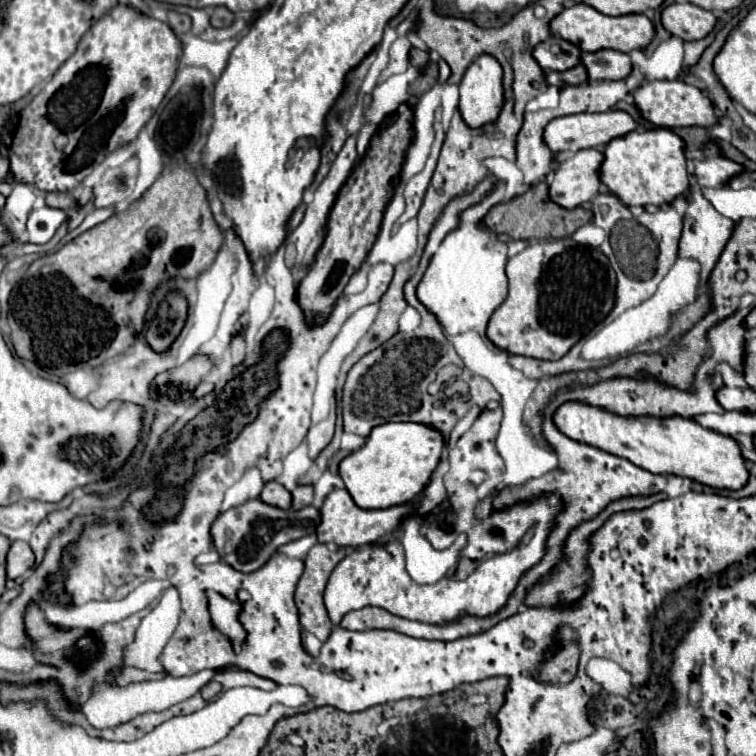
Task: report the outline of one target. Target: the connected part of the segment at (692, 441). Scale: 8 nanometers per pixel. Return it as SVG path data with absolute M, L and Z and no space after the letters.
M565 403L555 413L555 425L571 439L625 457L651 473L689 477L697 483L729 491L737 491L749 481L747 459L743 457L739 443L733 437L701 427L693 419L623 419L607 411L599 411L599 407L587 407L585 403Z

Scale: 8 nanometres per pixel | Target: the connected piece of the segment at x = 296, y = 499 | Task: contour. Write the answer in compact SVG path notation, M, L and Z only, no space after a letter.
M299 485L291 495L293 495L293 505L291 505L291 509L293 509L293 511L303 509L303 507L311 505L311 501L313 501L313 487L311 487L311 485Z

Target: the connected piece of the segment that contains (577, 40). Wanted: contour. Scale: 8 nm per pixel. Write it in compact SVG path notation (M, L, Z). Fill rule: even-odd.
M579 3L571 9L565 9L551 21L551 31L555 35L561 35L569 43L575 43L583 51L601 51L601 49L615 49L623 53L631 53L635 49L645 49L653 37L655 27L645 15L621 15L621 17L609 17L593 9L591 5Z

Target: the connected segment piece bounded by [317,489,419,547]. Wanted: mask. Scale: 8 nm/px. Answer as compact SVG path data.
M333 489L321 507L321 523L317 527L317 537L319 543L333 543L337 547L361 547L367 543L375 543L383 535L397 531L405 515L413 515L417 507L419 503L407 503L389 509L361 509L355 505L347 489Z

